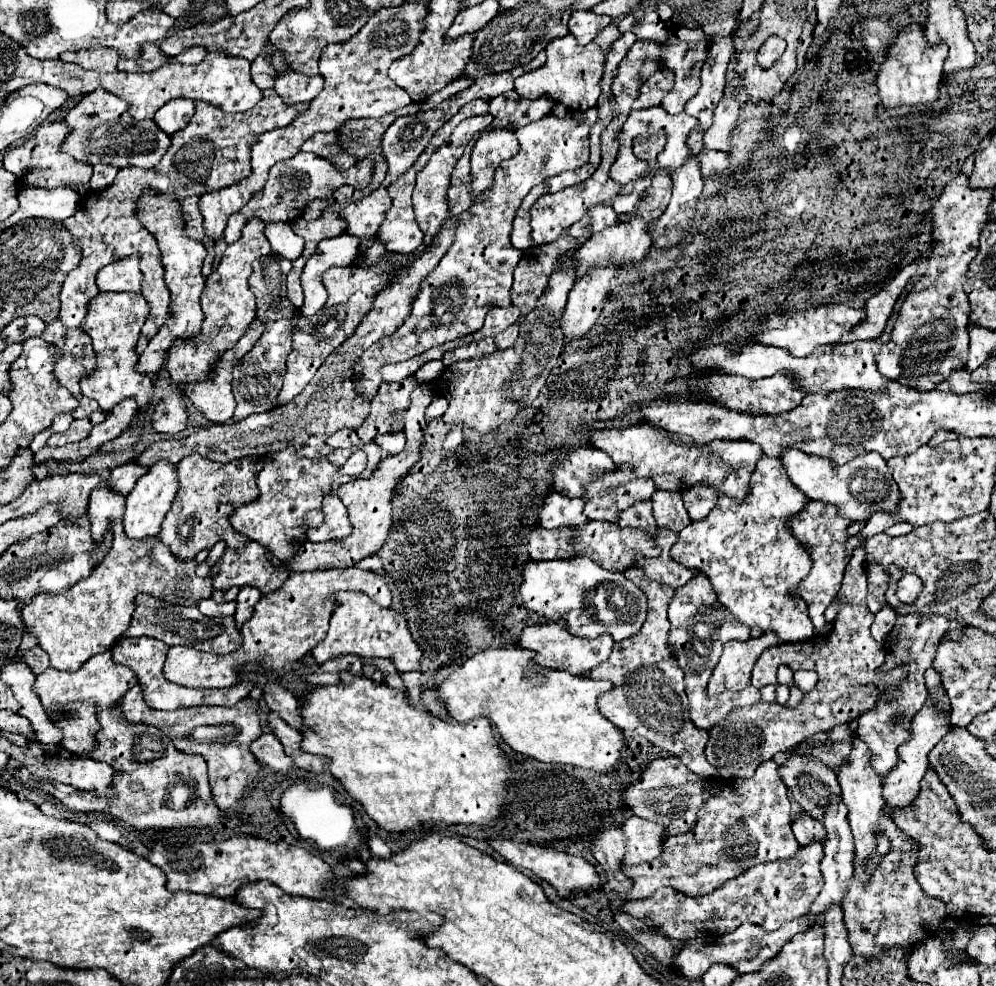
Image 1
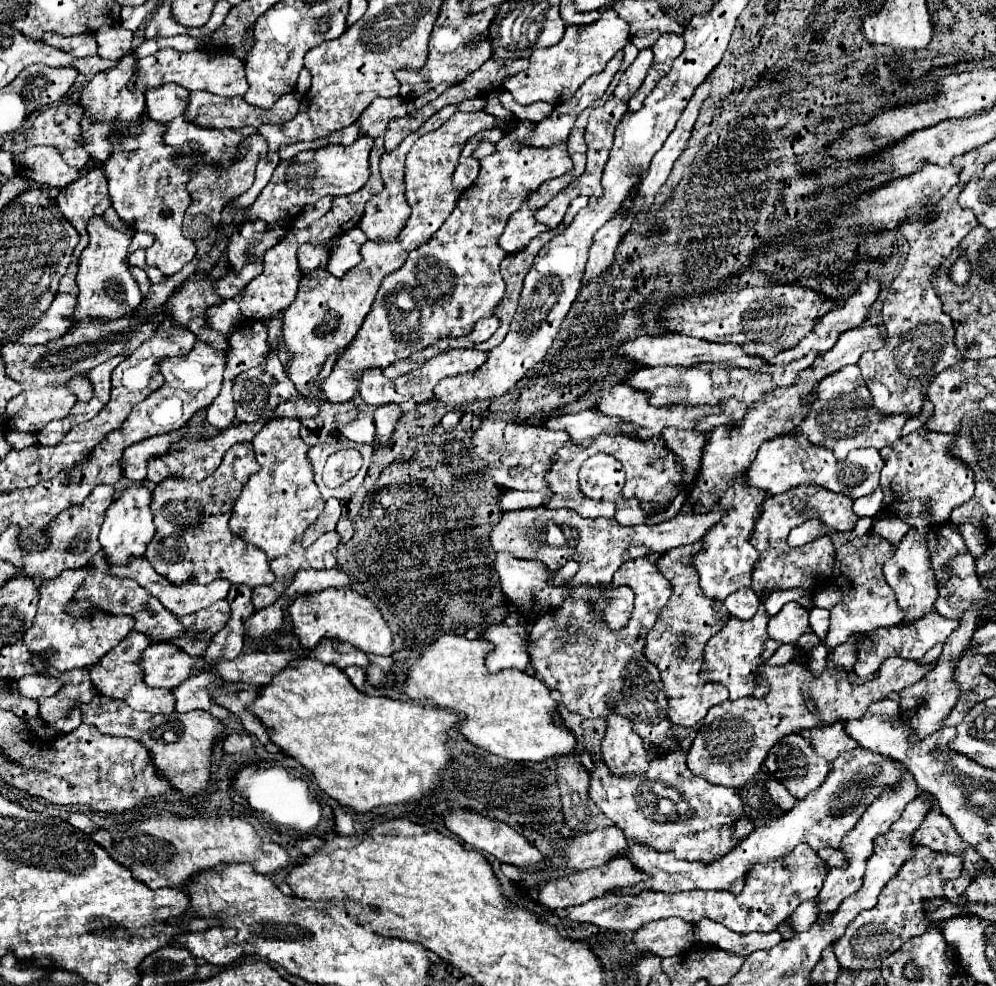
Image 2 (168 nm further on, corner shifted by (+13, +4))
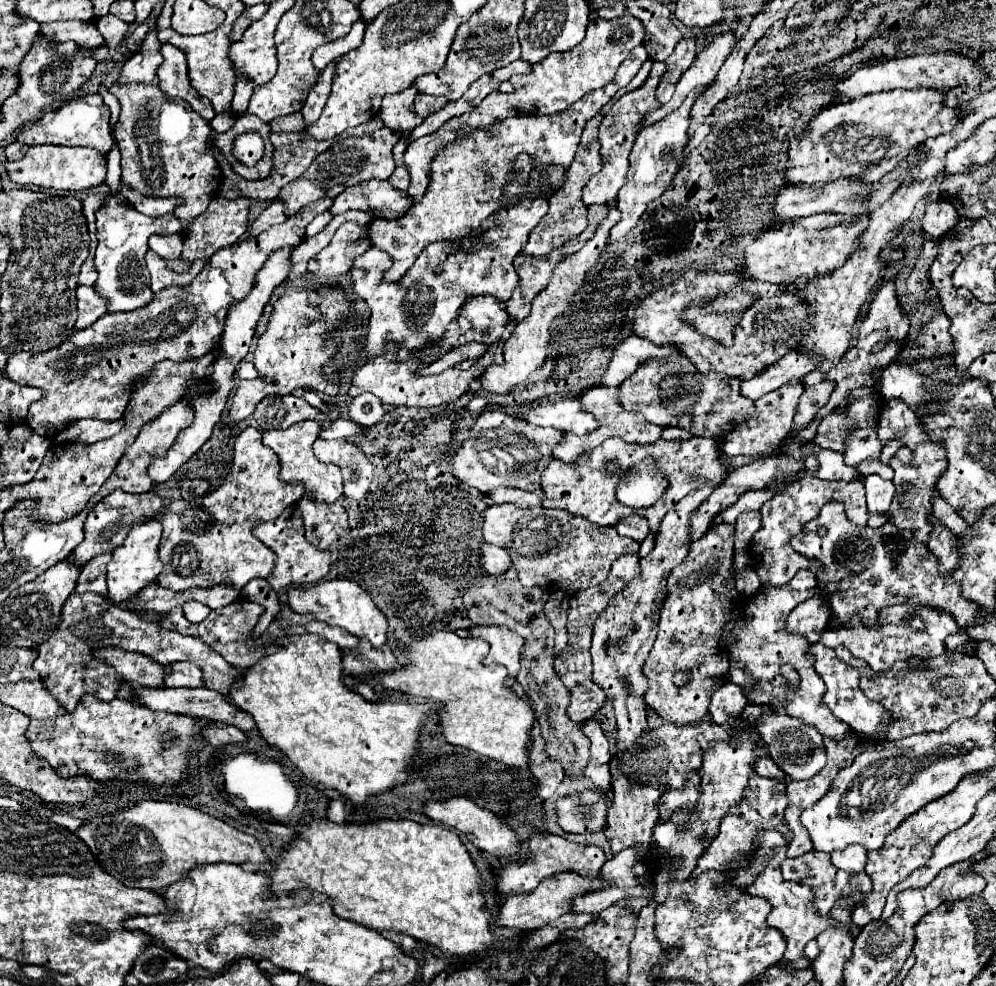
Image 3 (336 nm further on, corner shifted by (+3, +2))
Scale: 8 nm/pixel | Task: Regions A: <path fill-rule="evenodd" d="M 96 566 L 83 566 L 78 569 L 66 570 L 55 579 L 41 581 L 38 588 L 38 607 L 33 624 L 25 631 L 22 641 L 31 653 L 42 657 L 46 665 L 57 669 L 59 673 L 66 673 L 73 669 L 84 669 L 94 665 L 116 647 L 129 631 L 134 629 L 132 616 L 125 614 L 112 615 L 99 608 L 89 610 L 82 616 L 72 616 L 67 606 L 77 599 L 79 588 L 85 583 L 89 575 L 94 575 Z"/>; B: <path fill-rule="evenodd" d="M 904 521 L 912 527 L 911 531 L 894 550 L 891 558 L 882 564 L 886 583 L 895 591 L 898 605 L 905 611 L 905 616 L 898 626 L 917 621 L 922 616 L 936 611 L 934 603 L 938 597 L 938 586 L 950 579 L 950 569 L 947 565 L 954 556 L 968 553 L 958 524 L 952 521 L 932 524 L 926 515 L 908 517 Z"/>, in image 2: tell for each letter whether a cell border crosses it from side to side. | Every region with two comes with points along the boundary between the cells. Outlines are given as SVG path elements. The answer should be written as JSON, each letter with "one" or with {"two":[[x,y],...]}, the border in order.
{"A":"one","B":{"two":[[932,526],[924,533],[924,541],[925,548],[928,551],[932,575],[939,584]]}}

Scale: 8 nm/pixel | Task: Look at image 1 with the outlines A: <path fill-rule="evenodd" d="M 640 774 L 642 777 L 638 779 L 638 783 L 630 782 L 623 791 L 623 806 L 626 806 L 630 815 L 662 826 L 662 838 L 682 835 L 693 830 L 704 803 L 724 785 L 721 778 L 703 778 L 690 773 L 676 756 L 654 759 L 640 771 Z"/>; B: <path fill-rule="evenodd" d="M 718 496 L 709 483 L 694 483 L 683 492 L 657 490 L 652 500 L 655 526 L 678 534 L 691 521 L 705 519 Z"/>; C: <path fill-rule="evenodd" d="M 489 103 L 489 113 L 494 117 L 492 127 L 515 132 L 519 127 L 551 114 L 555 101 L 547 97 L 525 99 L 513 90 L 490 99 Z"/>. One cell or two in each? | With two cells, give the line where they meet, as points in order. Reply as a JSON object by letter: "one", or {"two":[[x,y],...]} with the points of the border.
{"A":"one","B":{"two":[[681,492],[683,505],[691,520]]},"C":"one"}

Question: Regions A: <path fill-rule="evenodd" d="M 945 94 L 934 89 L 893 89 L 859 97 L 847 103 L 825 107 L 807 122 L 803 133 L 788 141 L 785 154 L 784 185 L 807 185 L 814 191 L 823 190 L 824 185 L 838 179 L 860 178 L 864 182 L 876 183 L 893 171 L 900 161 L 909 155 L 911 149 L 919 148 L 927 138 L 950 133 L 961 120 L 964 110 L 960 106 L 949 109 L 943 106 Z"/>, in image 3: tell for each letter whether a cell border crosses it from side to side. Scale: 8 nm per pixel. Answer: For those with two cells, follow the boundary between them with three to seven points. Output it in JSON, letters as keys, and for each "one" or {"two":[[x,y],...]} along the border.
{"A":"one"}

